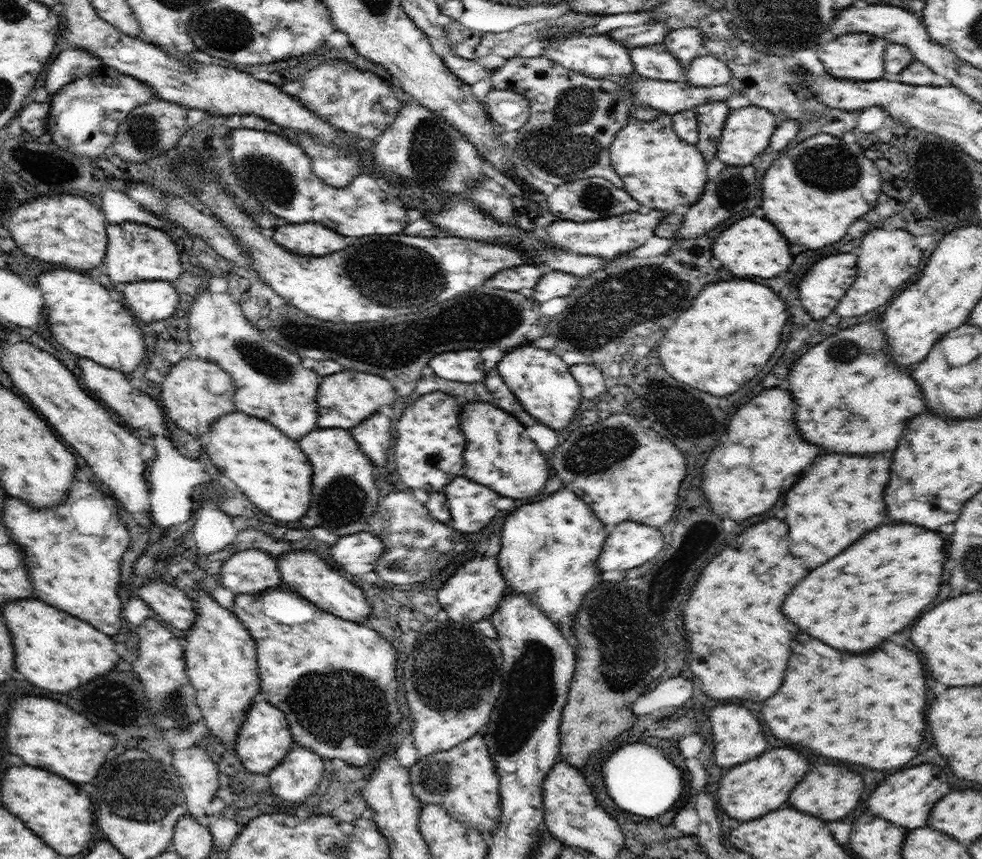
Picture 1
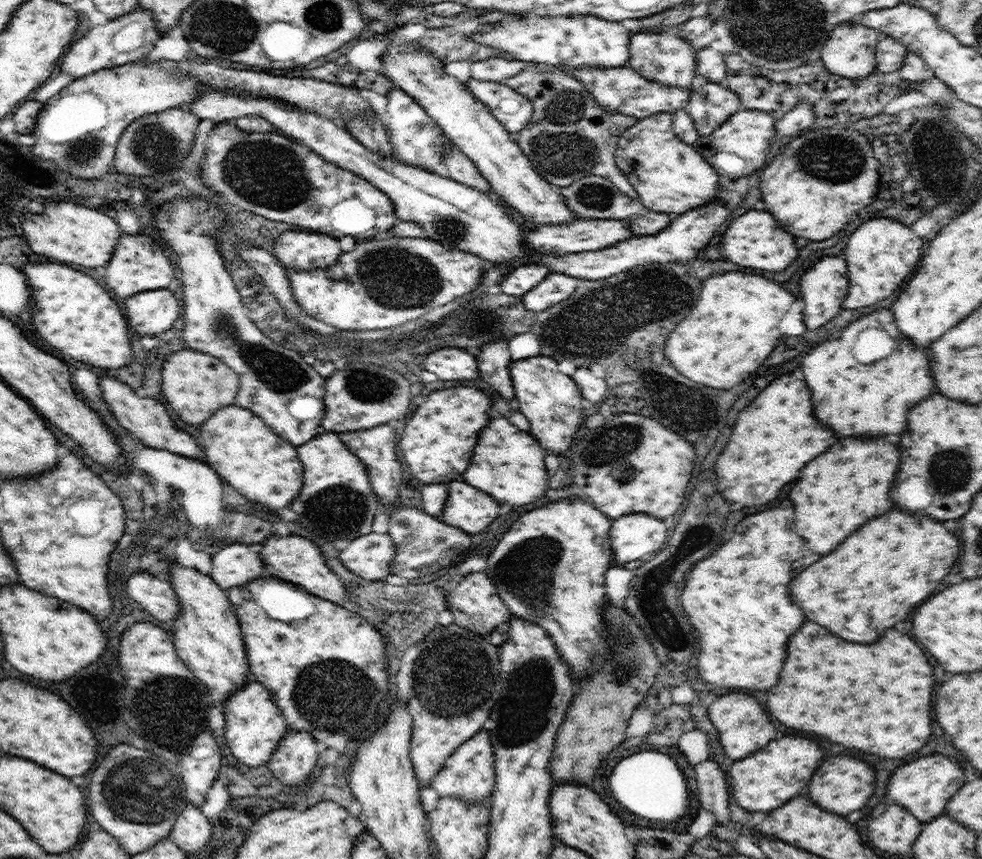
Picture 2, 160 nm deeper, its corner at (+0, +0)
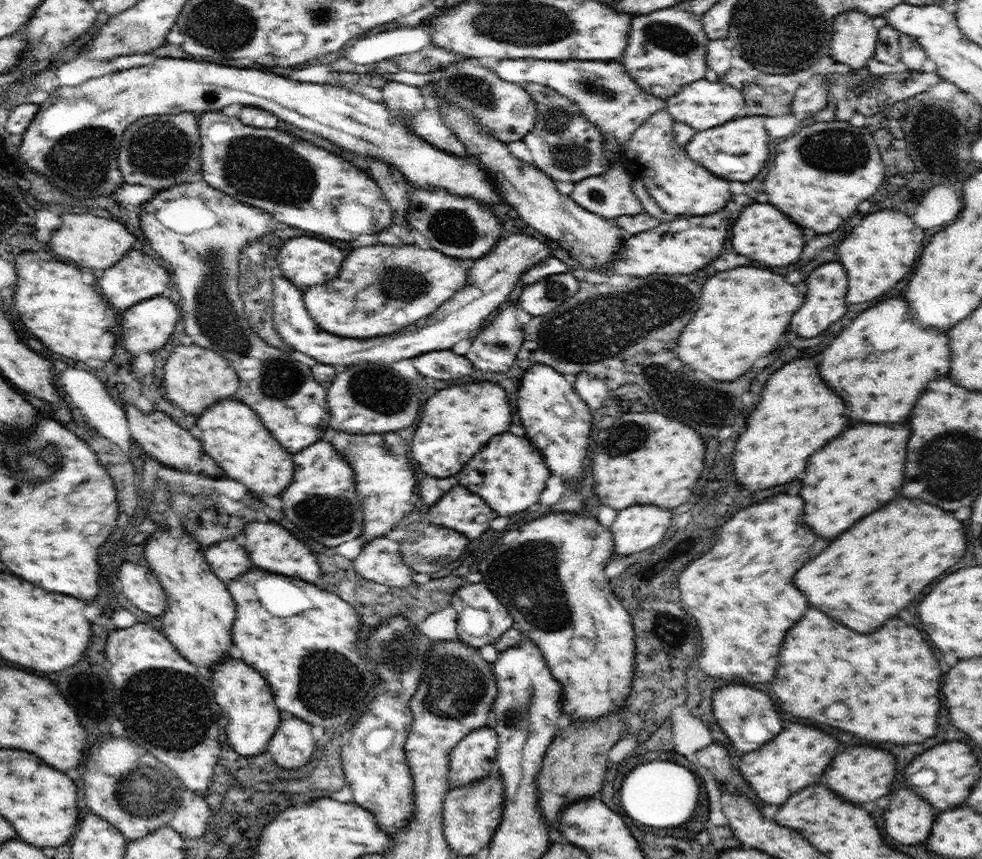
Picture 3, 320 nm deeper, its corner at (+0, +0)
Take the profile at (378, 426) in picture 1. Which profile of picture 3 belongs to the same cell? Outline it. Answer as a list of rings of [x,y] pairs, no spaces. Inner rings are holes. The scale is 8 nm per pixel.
[[[336,430],[330,432],[332,434],[329,440],[334,450],[344,457],[355,476],[355,493],[362,503],[364,514],[364,530],[360,537],[363,540],[362,545],[366,546],[371,540],[390,533],[414,508],[416,478],[408,462],[408,446],[406,446],[410,442],[404,442],[397,431],[386,432],[386,436],[336,432]]]

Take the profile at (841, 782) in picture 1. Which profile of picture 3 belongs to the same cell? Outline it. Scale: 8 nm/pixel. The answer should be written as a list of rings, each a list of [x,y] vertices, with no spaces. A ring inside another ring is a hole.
[[[850,746],[832,760],[832,766],[824,772],[824,776],[826,776],[826,784],[840,798],[852,800],[854,804],[862,804],[868,800],[878,800],[880,796],[888,794],[898,774],[896,774],[896,760],[890,752],[876,750],[872,746]]]

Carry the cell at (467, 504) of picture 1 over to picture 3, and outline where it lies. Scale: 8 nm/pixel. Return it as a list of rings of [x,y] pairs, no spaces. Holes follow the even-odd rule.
[[[454,486],[429,508],[430,523],[460,532],[470,541],[478,538],[488,528],[496,514],[484,504],[484,500],[464,486]]]

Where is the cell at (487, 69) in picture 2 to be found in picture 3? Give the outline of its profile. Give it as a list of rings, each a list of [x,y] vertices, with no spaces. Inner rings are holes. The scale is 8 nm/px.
[[[505,59],[500,61],[496,68],[492,69],[502,80],[522,84],[526,82],[534,82],[545,84],[548,88],[557,90],[566,99],[570,99],[572,103],[576,103],[580,107],[580,112],[591,120],[598,128],[601,134],[605,136],[603,142],[605,149],[611,150],[614,154],[623,154],[625,146],[632,138],[632,133],[640,128],[640,125],[656,111],[666,109],[666,101],[658,99],[649,92],[646,92],[626,71],[622,62],[606,62],[606,61],[586,61],[586,60],[538,60],[538,59]]]

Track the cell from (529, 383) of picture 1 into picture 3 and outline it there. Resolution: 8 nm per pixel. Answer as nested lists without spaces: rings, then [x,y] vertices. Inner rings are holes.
[[[541,362],[528,368],[518,382],[518,412],[522,416],[528,440],[544,456],[544,462],[550,468],[550,472],[562,476],[566,484],[578,484],[580,478],[583,478],[582,472],[589,455],[592,411],[564,378],[563,374]]]

